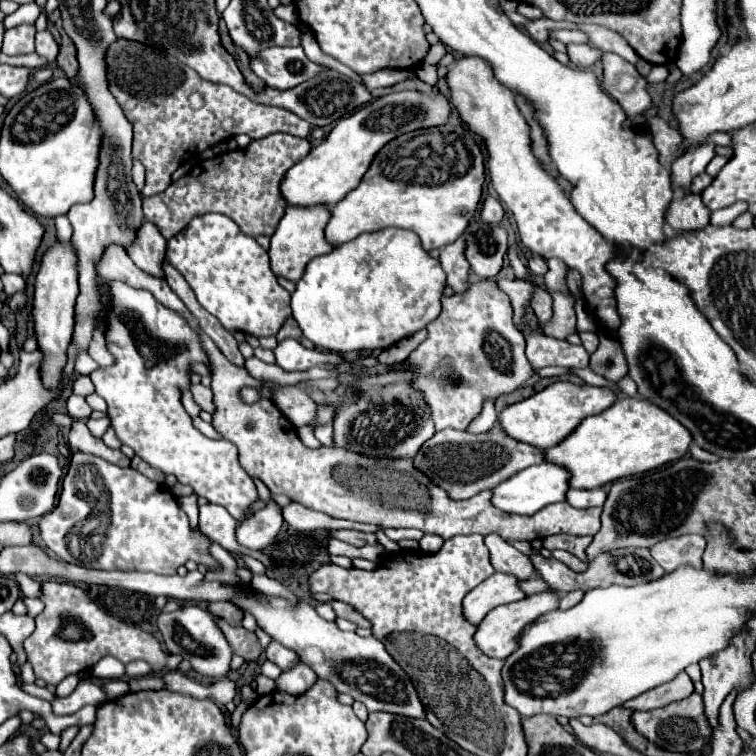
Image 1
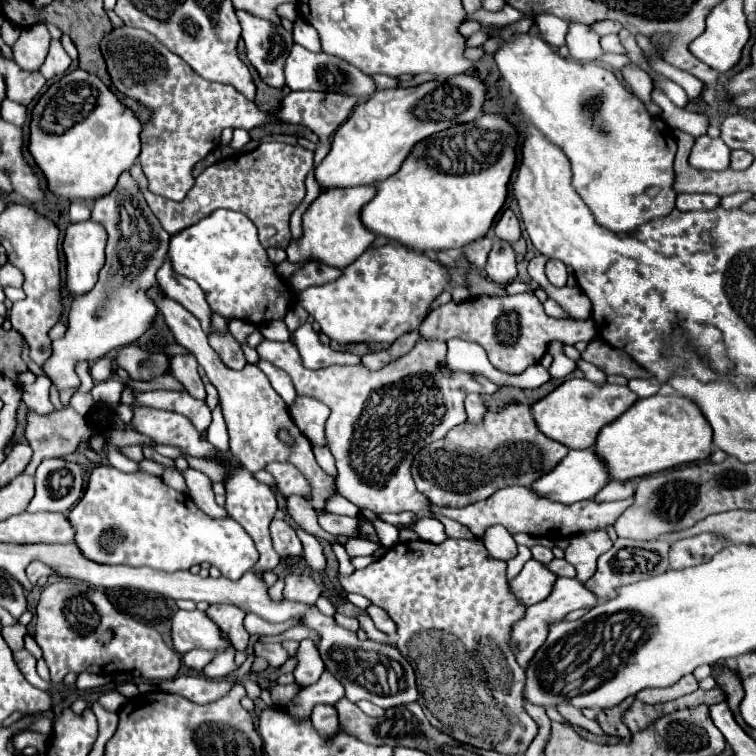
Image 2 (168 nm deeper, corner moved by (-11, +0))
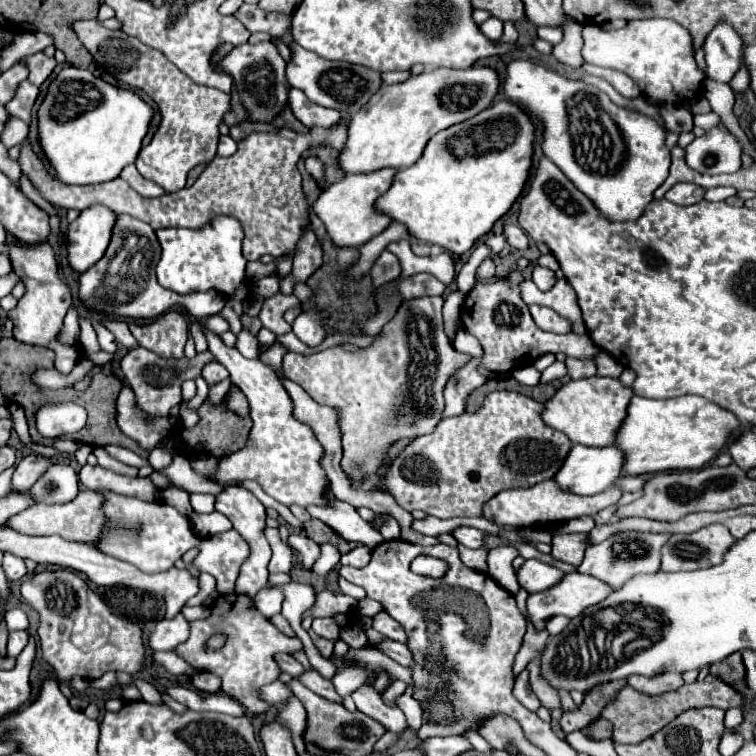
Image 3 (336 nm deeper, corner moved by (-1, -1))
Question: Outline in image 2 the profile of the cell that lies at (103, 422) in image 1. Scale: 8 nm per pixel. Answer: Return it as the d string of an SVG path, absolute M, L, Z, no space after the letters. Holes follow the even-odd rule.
M106 445L106 455L108 455L112 467L116 467L116 469L120 469L124 473L136 473L136 471L140 471L140 465L134 463L134 461L130 461L128 457L124 457L118 451L118 447L114 447L114 445Z

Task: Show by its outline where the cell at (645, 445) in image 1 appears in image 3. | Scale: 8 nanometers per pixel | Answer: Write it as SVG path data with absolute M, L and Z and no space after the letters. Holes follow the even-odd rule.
M632 396L628 414L616 430L616 446L624 454L624 474L652 474L668 470L696 470L708 464L726 446L738 418L700 396L678 396L670 400L650 400Z

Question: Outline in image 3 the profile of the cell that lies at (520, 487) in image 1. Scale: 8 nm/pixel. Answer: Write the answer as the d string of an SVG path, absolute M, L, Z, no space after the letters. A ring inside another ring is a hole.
M574 444L554 482L572 494L598 494L622 474L622 452L616 446L590 448Z

